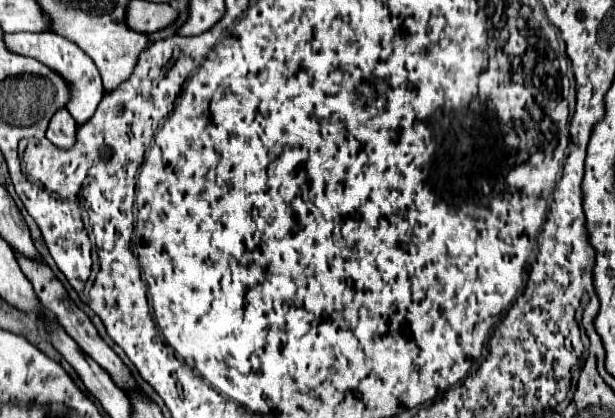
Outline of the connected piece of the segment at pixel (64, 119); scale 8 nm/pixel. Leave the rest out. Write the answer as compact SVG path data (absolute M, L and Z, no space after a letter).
M60 109L46 131L46 137L60 149L70 149L76 143L76 129L78 123L72 119L72 115L66 109Z

